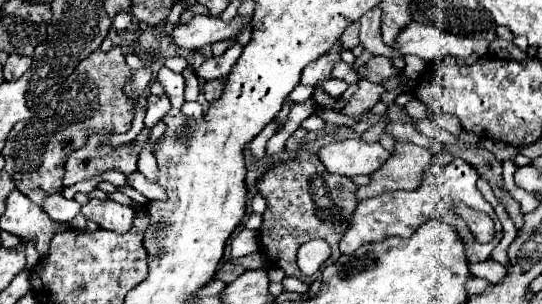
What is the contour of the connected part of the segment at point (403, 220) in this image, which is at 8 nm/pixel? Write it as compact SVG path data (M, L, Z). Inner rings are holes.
M454 159L452 163L448 165L442 165L442 163L434 163L432 169L428 169L428 173L424 173L424 185L420 185L420 189L416 191L386 191L382 195L376 195L376 197L370 197L370 199L364 199L360 201L358 209L356 209L356 217L352 219L352 229L348 229L348 233L344 233L342 241L340 241L340 251L342 253L354 253L362 243L368 243L368 241L380 241L380 239L386 239L390 235L400 235L400 237L408 237L416 231L416 227L424 221L430 221L430 219L438 219L438 221L444 221L444 223L450 223L454 225L456 229L460 229L460 235L466 237L468 241L468 259L472 263L478 263L478 261L484 261L490 257L492 249L498 245L498 241L502 239L502 225L494 213L494 207L482 197L482 193L478 191L476 187L476 181L478 181L478 173L476 169L462 161L462 159ZM452 201L462 201L478 211L484 211L496 225L496 235L490 243L480 243L474 233L466 227L466 221L456 215L452 211Z

